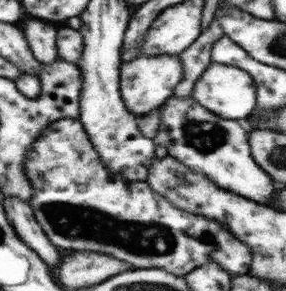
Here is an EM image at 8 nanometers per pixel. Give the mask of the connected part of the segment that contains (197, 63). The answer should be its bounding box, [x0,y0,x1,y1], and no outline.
[172,16,222,97]

